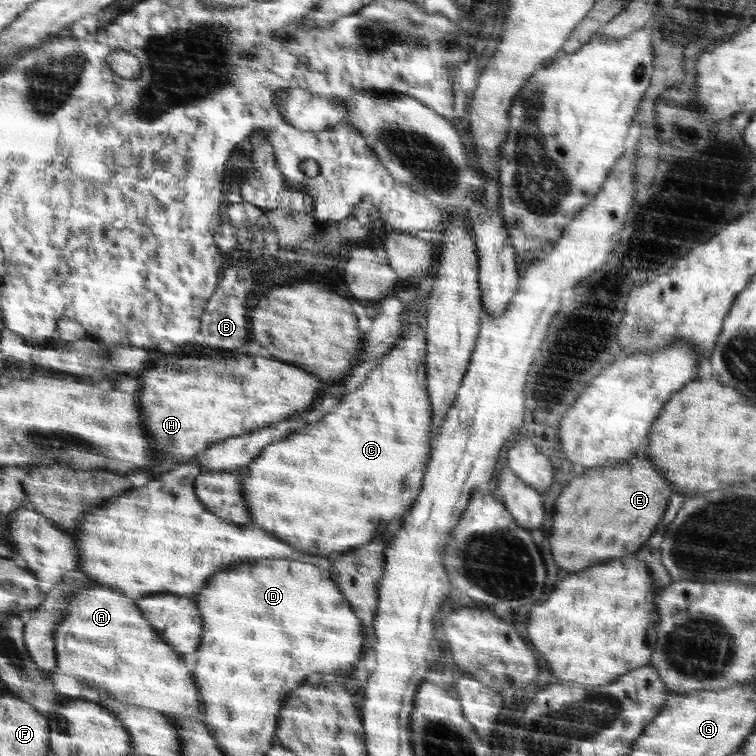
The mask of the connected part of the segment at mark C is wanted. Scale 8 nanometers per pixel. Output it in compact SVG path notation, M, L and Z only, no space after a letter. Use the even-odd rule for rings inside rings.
M420 282L418 285L414 298L398 295L405 312L401 337L362 385L342 396L333 410L318 422L268 444L246 468L240 467L252 525L261 526L268 534L302 552L336 557L374 540L386 532L390 522L395 518L405 518L413 507L423 485L436 429L432 424L426 386L425 331L419 323L421 308L418 303L425 295L425 285Z

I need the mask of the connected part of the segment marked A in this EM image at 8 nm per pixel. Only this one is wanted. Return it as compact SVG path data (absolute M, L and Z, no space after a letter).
M88 587L74 591L63 619L55 628L53 645L57 672L74 676L82 685L97 688L119 703L161 711L172 717L194 716L196 720L204 720L200 690L188 656L180 654L153 629L137 606L137 599L128 598L110 587Z

